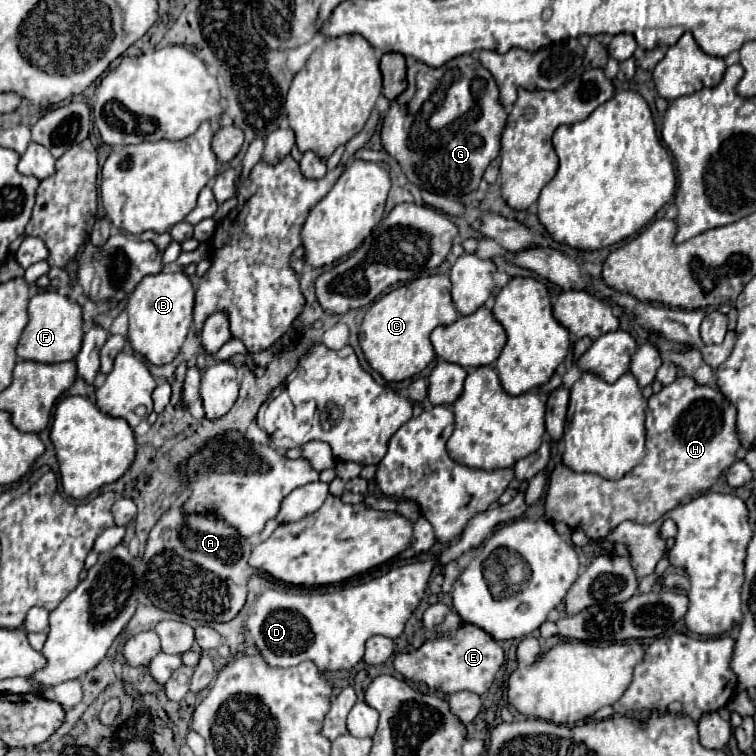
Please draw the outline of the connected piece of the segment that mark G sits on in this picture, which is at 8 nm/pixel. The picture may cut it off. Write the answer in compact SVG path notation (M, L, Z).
M460 55L446 65L432 69L422 61L408 67L408 87L392 103L382 125L382 147L400 163L406 179L418 187L446 197L462 197L478 189L482 173L500 151L500 135L506 125L506 111L500 103L500 91L492 73L474 61L472 55Z

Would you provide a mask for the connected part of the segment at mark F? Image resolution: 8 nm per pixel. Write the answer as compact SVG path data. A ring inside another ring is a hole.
M54 289L40 291L30 299L28 325L22 331L18 343L18 357L38 363L62 363L72 361L82 347L82 309L78 303L68 301Z

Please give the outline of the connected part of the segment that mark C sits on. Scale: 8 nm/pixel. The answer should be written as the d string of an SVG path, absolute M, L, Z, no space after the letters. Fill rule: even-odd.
M426 275L392 289L370 305L360 325L358 341L370 367L386 381L404 381L426 369L434 359L434 347L430 343L432 329L438 325L450 325L460 317L452 303L450 287L452 283L448 275Z

